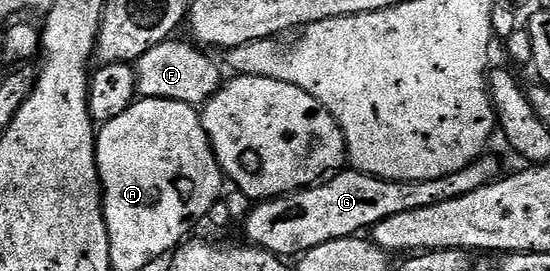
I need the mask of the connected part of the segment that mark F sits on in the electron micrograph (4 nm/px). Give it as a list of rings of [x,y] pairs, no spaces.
[[[168,38],[150,50],[135,64],[135,77],[139,87],[138,95],[148,100],[172,100],[202,106],[207,99],[218,92],[225,76],[210,60],[206,51],[200,50],[194,43]]]

